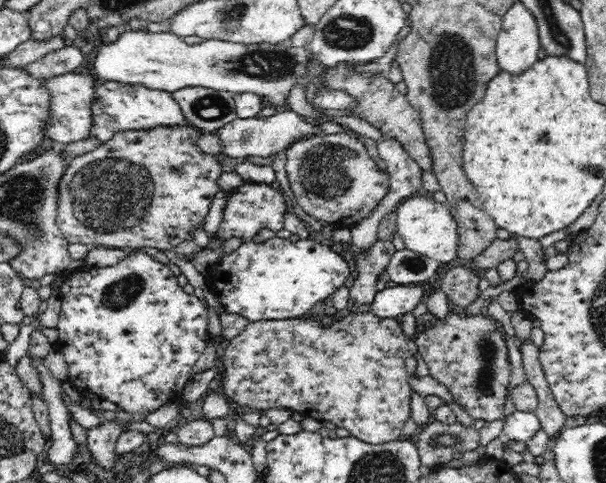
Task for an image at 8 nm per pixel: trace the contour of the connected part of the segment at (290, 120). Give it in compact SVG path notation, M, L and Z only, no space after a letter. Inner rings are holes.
M288 106L281 108L277 114L265 118L240 119L237 117L234 121L226 123L224 127L214 131L214 133L222 141L223 153L228 157L237 159L246 159L249 156L268 158L281 150L287 149L296 140L322 135L320 128L308 124L306 118L302 118L301 115Z

